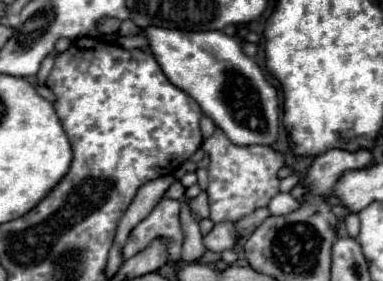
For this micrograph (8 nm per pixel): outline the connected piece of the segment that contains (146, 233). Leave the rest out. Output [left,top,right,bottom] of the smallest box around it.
[124,198,184,264]

